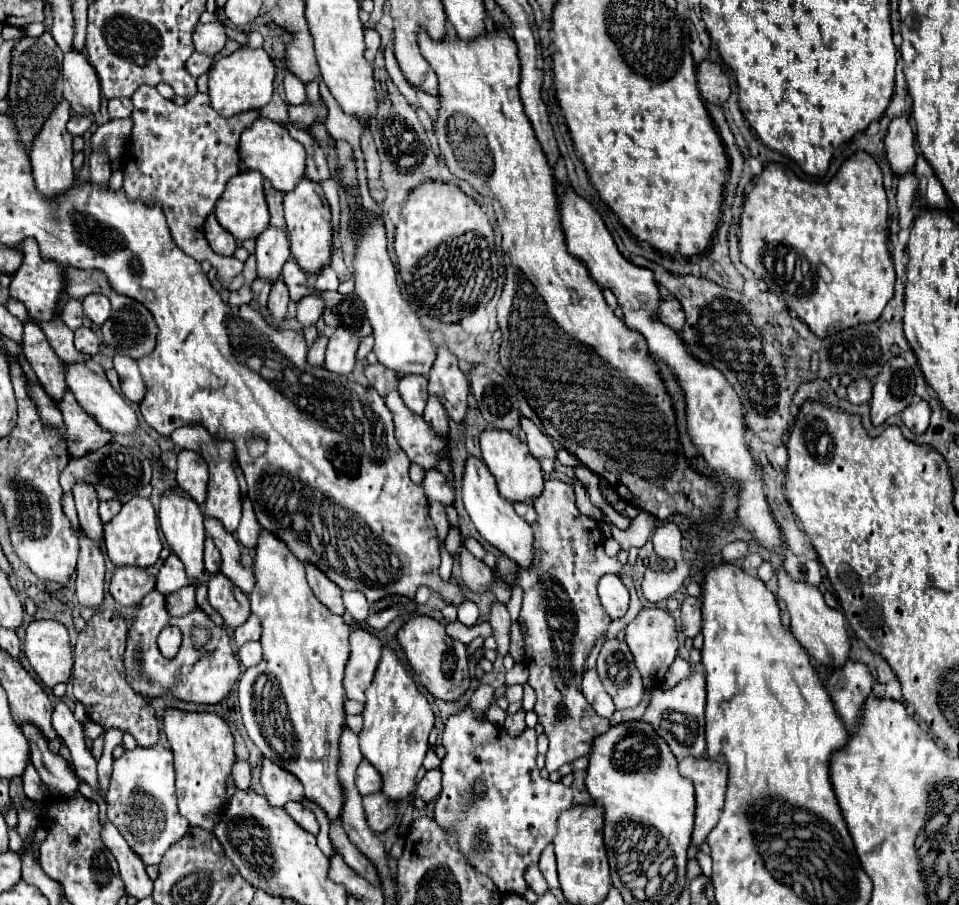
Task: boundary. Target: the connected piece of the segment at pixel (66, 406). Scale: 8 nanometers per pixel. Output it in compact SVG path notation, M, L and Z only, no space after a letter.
M69 389L59 401L53 401L53 405L63 415L67 447L72 457L81 458L91 451L97 451L97 447L103 447L111 439L107 431L93 423L93 417L85 413Z

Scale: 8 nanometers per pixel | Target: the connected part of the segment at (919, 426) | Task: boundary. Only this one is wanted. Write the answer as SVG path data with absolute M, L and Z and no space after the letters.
M919 399L915 403L911 403L903 413L901 419L903 423L913 431L913 433L925 433L927 425L929 425L929 415L931 415L931 407L927 401Z

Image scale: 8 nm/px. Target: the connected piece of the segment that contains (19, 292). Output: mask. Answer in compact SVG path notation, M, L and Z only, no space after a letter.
M23 239L21 245L19 245L19 251L23 255L23 263L11 277L9 293L11 293L11 297L19 299L25 305L27 313L31 315L31 319L35 319L35 321L51 321L55 317L59 293L63 289L61 267L55 261L49 261L49 259L45 261L41 257L41 253L39 253L37 241L33 241L33 239Z

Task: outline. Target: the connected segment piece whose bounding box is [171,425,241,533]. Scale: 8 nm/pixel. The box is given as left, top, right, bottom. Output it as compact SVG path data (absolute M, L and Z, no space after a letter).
M201 425L195 427L183 427L171 433L171 439L181 449L191 449L189 445L195 443L195 451L201 453L207 461L211 461L211 473L209 473L209 487L207 487L207 499L205 499L205 513L217 517L229 533L235 533L241 523L241 497L239 497L239 483L233 473L231 459L235 457L235 449L229 441L215 441Z

